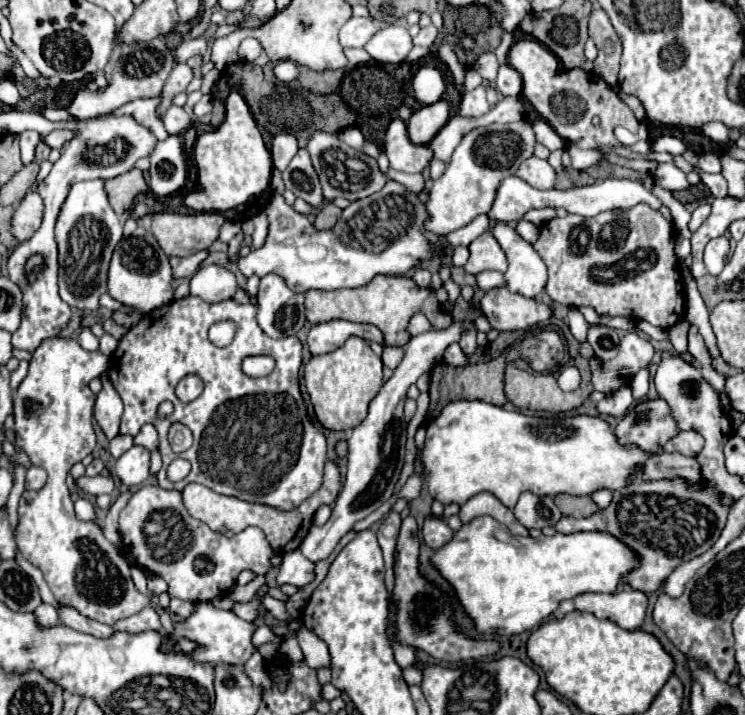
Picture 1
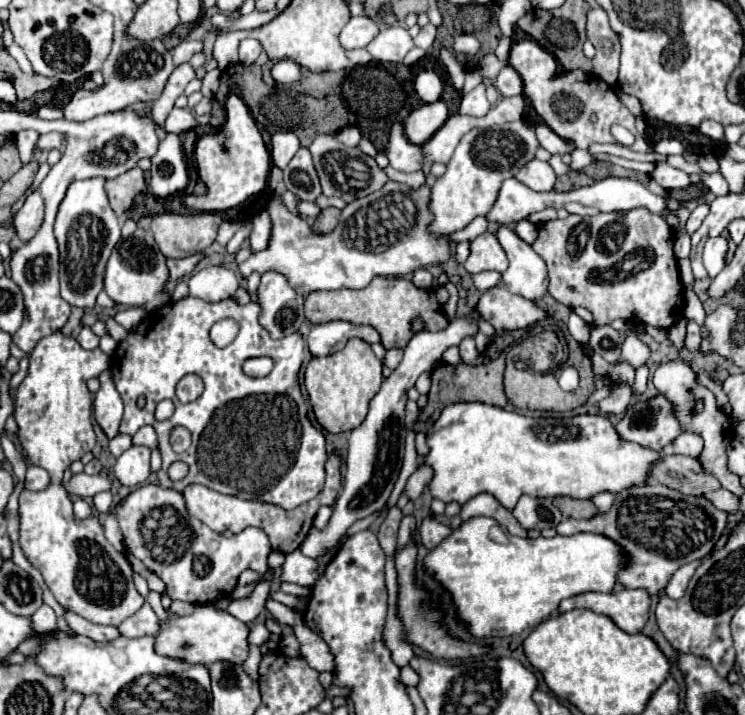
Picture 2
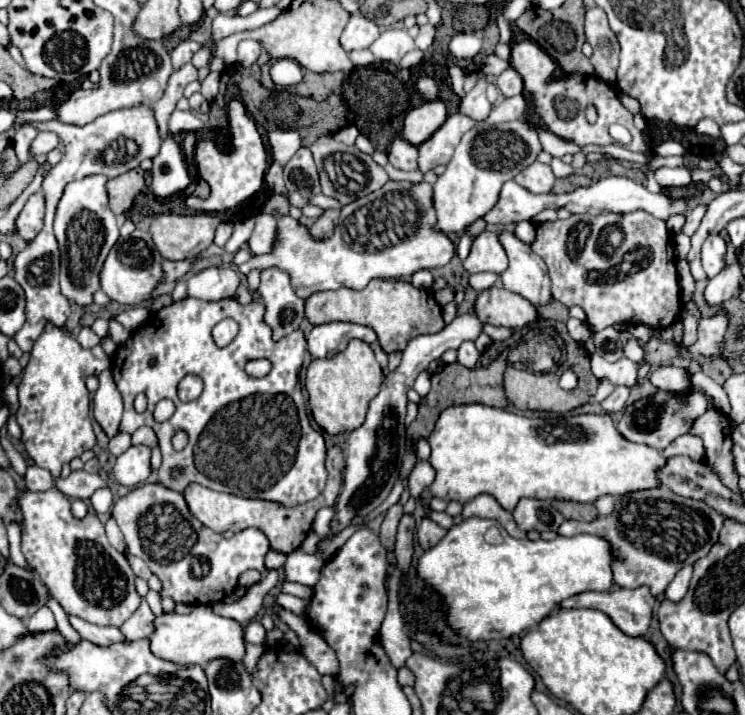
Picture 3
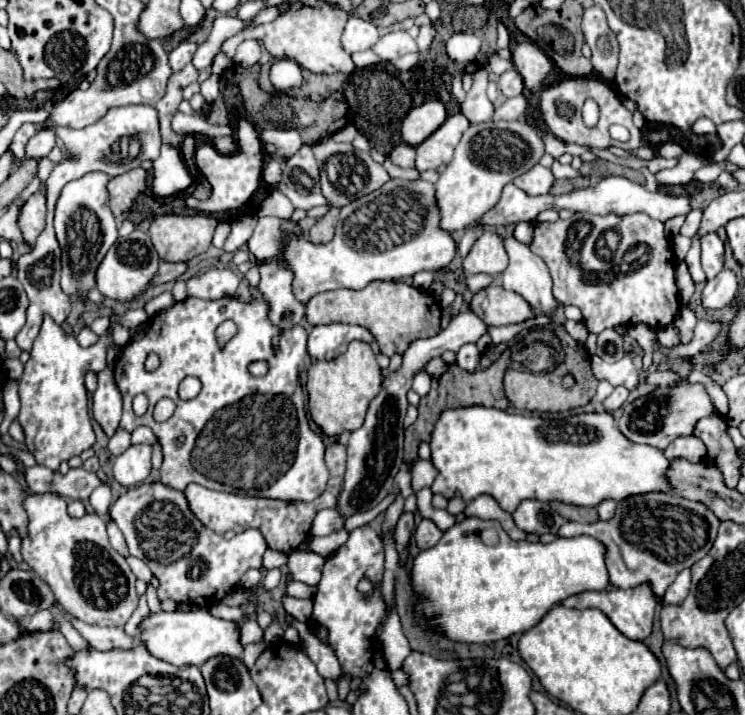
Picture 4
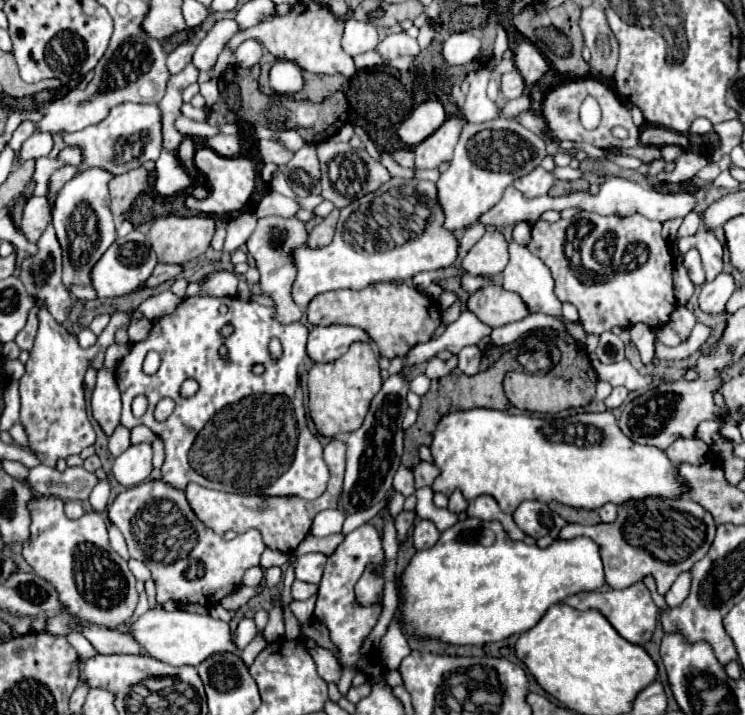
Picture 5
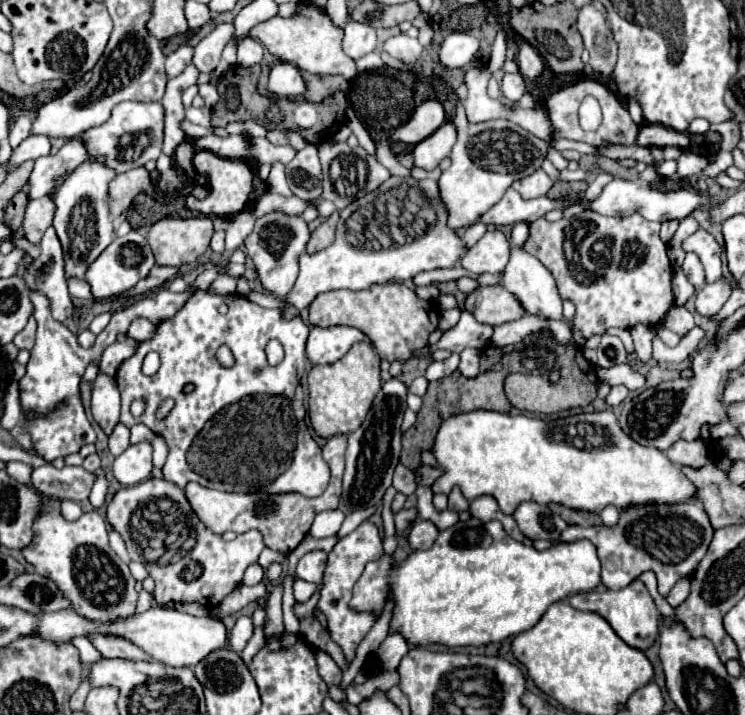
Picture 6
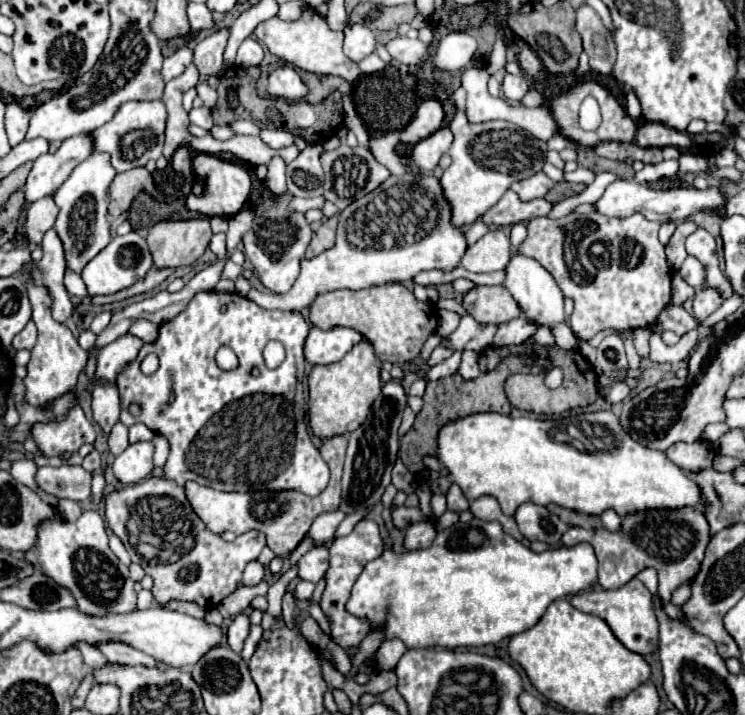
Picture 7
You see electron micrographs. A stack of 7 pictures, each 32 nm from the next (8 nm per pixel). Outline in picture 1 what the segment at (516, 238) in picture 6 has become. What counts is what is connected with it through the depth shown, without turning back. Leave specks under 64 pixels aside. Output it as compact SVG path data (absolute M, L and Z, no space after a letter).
M520 220L520 222L518 222L516 232L518 232L526 242L530 242L530 244L534 244L534 242L538 240L538 234L540 234L538 226L536 226L536 224L530 224L530 222L526 222L526 220Z

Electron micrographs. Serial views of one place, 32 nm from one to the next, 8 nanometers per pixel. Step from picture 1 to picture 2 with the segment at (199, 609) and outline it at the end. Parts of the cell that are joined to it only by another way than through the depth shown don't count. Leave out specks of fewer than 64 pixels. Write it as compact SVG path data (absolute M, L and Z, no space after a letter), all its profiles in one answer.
M196 604L190 616L170 614L164 622L160 620L160 630L154 634L154 652L166 658L202 666L208 666L216 660L242 664L248 656L248 624L216 610L212 604Z

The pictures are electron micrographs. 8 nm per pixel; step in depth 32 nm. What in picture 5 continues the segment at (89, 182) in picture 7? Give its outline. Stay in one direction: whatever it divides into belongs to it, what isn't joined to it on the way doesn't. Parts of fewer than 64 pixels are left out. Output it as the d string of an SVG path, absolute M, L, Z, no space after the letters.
M88 168L70 178L54 200L52 224L56 228L56 236L62 246L64 256L64 284L90 284L88 272L96 260L106 252L106 248L116 240L114 220L108 208L108 182L112 180L112 172L102 168Z

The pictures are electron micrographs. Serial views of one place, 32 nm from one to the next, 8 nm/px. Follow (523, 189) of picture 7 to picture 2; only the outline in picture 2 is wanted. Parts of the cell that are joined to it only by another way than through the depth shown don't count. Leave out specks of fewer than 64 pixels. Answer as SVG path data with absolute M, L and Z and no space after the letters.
M532 160L528 162L518 174L516 180L522 182L524 186L532 188L534 192L548 192L554 188L556 182L556 174L552 170L552 166L548 162L540 162L540 160Z

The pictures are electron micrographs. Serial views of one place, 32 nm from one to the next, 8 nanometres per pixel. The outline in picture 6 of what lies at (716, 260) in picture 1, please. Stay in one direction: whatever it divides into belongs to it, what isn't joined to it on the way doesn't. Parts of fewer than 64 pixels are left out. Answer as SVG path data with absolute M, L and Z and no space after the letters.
M698 228L692 236L686 238L682 246L686 253L696 252L700 262L704 264L708 284L718 282L722 278L722 262L720 262L722 250L720 250L720 246L718 246L718 242L714 240L712 234Z

